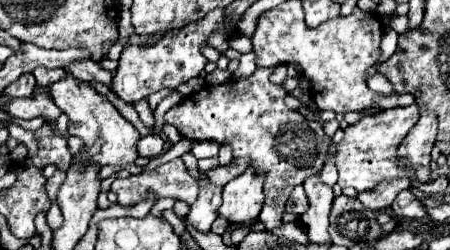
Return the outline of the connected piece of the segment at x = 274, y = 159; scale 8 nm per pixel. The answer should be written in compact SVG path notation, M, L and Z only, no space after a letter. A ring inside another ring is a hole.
M257 68L249 78L205 86L165 114L165 122L173 124L183 138L229 144L235 158L247 156L259 166L259 174L265 176L265 204L259 220L267 230L283 224L281 214L285 212L287 196L295 186L303 184L311 172L315 174L323 168L331 144L321 122L309 122L303 114L285 106L283 98L287 92L279 84L269 82L271 72L273 68Z

